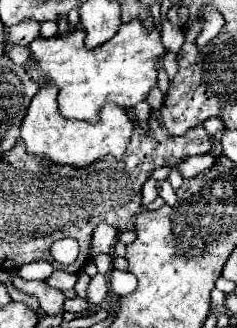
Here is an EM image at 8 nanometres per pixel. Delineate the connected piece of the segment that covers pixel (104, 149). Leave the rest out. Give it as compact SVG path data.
M42 87L32 99L28 113L24 117L24 127L20 129L20 137L26 143L28 153L46 155L54 163L76 165L76 167L86 167L104 155L114 155L116 159L124 155L134 129L134 121L128 117L126 109L114 103L106 103L98 113L96 123L64 119L58 111L56 97L58 97L58 87Z

